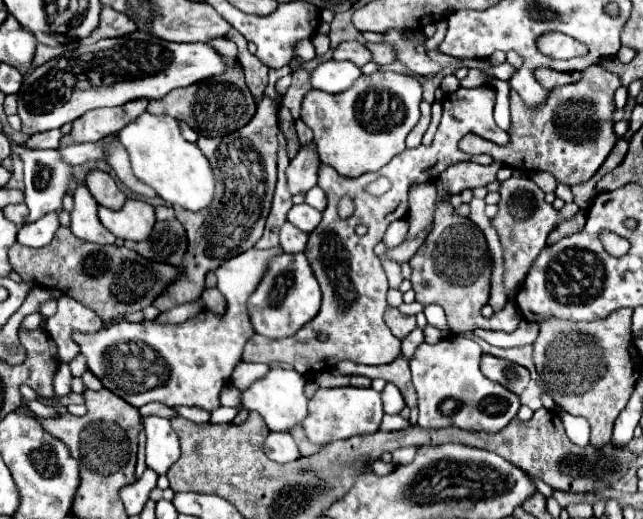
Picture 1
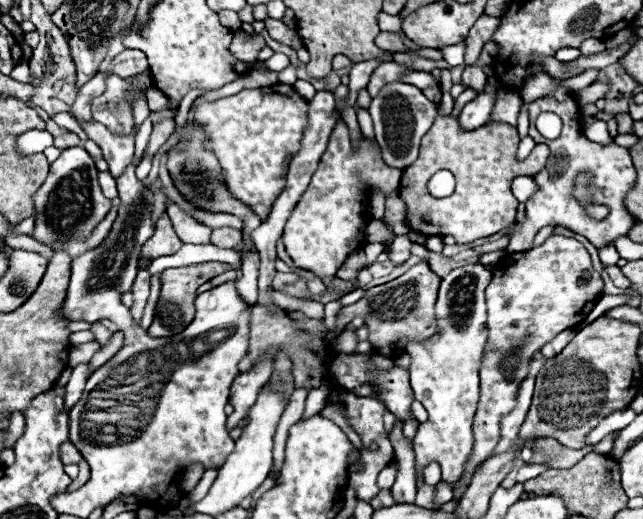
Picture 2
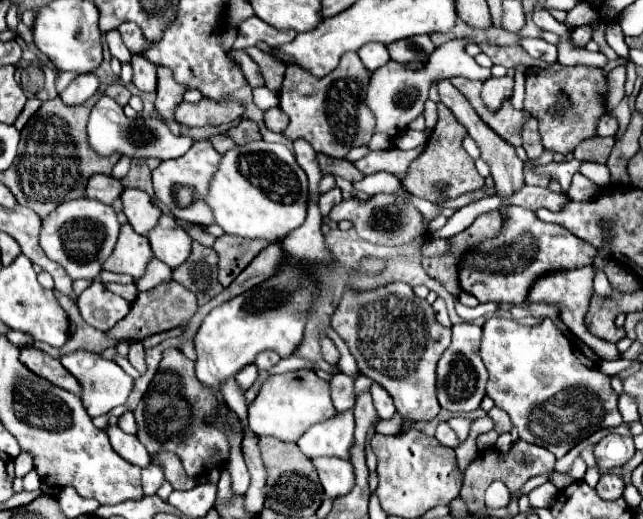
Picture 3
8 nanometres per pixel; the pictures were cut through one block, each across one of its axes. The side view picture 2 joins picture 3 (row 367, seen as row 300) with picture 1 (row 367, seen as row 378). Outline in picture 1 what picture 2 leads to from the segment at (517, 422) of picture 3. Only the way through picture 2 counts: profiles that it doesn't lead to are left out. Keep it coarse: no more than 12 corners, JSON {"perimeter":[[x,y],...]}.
{"perimeter":[[482,354],[486,378],[522,394],[530,382],[524,366]]}

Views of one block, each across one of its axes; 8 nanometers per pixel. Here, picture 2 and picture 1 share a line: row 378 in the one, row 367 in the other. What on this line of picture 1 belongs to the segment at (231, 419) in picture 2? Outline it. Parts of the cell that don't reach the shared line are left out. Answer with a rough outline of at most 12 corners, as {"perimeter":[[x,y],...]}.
{"perimeter":[[238,362],[232,384],[246,390],[268,372],[268,364]]}

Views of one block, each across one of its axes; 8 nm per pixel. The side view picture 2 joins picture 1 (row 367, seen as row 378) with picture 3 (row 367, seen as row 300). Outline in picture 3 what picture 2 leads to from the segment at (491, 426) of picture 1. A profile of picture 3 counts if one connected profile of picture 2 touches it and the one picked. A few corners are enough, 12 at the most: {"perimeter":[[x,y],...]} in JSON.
{"perimeter":[[452,326],[438,362],[444,410],[472,412],[486,396],[482,328]]}

